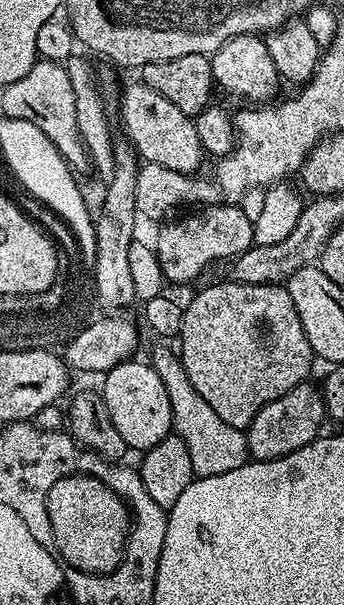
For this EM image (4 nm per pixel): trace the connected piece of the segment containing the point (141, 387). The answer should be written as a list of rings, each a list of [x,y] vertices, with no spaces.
[[[127,360],[107,370],[101,379],[100,393],[104,404],[108,404],[108,416],[112,416],[116,432],[120,432],[120,440],[124,440],[131,451],[145,452],[172,432],[172,404],[168,404],[168,388],[164,388],[164,380],[160,380],[149,361],[134,361]]]

